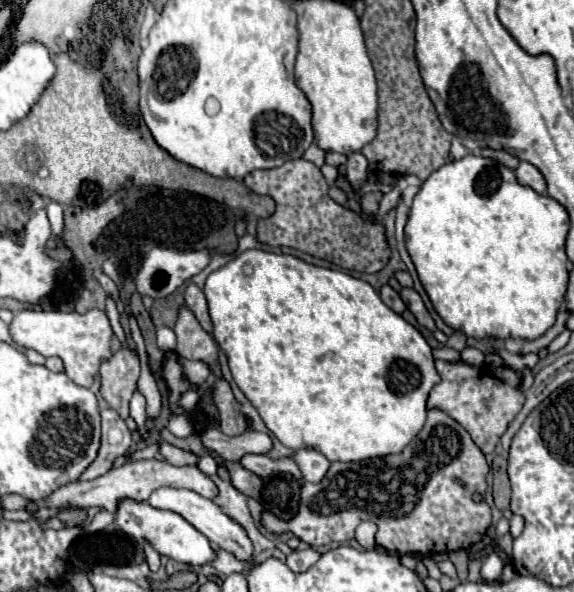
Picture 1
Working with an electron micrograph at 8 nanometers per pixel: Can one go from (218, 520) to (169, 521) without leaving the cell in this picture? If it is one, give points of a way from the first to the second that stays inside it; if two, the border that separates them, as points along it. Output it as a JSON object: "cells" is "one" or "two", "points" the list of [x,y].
{"cells":"two","points":[[148,502],[157,510],[176,512],[183,516],[189,524],[195,526],[199,532],[207,536],[215,547]]}

